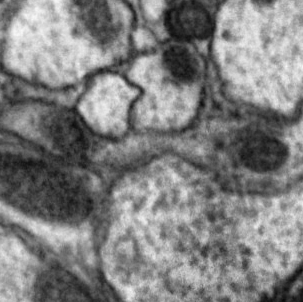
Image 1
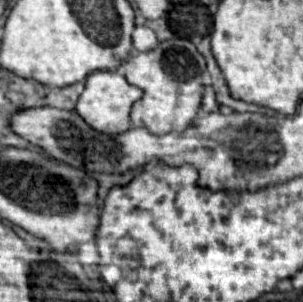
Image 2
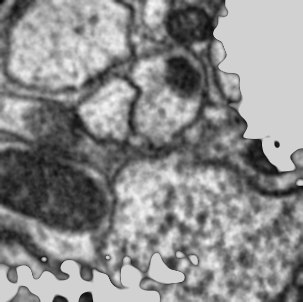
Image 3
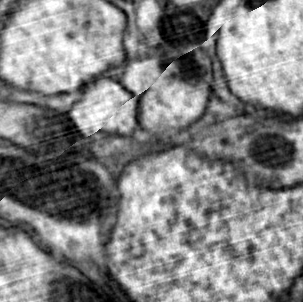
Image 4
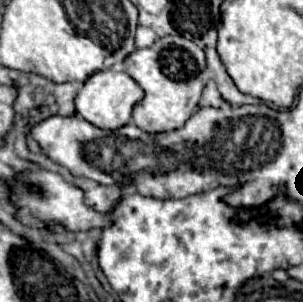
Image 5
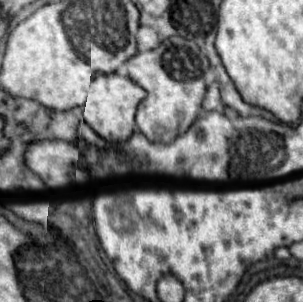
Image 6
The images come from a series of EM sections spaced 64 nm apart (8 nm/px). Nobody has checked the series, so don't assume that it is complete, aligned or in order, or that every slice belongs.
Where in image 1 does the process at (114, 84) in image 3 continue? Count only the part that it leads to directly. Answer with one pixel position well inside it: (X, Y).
(105, 108)

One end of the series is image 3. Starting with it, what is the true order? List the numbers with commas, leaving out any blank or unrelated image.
3, 4, 1, 2, 6, 5

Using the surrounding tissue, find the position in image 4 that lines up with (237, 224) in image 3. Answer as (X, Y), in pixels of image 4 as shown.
(244, 219)

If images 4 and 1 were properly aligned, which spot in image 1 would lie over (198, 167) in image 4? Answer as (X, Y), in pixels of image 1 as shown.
(191, 172)

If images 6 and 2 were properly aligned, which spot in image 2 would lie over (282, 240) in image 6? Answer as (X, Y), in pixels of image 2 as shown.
(283, 267)

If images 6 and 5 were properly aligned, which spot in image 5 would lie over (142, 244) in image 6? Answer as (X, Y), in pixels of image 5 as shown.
(144, 275)

